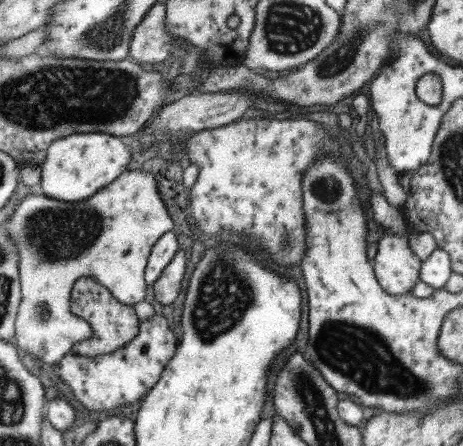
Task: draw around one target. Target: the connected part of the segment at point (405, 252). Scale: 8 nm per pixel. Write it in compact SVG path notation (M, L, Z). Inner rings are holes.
M405 219L403 224L403 235L386 232L378 239L375 256L370 261L376 282L388 295L402 296L410 293L419 281L421 261L410 249L410 231Z

